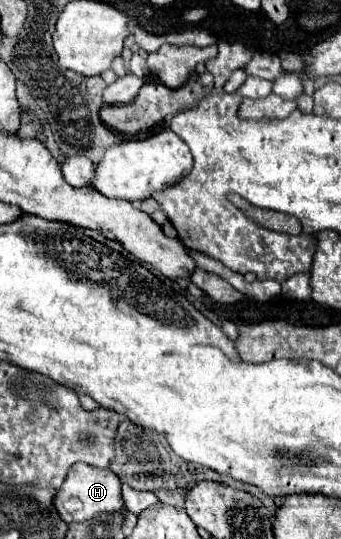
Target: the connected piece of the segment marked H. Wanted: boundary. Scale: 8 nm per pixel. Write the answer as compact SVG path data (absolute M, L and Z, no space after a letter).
M75 463L67 473L65 483L59 487L59 493L55 497L55 507L67 523L85 521L95 517L97 513L117 511L123 507L121 481L115 473L111 473L111 469L97 469L87 463Z

